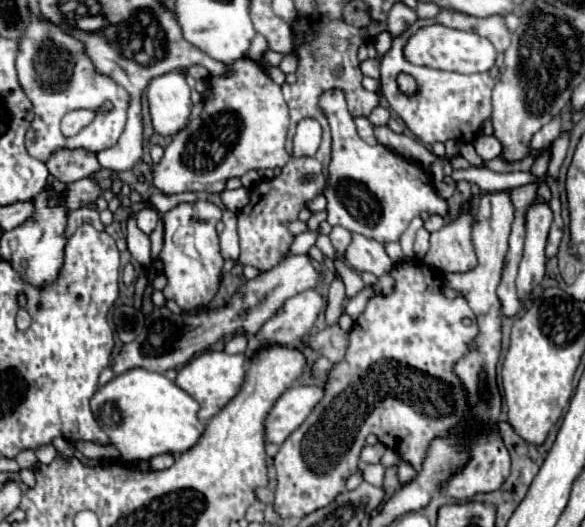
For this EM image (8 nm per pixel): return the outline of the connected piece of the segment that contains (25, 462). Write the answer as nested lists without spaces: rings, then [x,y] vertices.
[[[26,450],[18,454],[18,456],[16,456],[16,461],[21,469],[29,470],[35,470],[35,466],[38,463],[35,453],[31,450]]]

